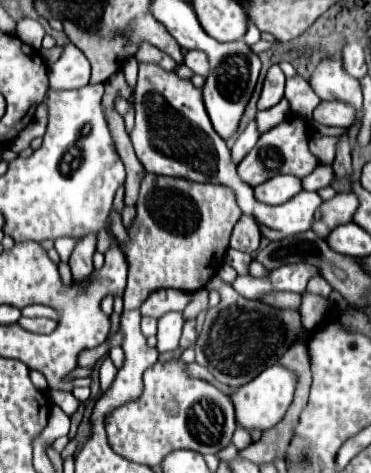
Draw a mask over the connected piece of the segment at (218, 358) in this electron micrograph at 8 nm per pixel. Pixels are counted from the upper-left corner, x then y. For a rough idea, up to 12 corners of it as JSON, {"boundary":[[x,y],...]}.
{"boundary":[[220,276],[196,362],[244,386],[298,340],[300,312]]}

